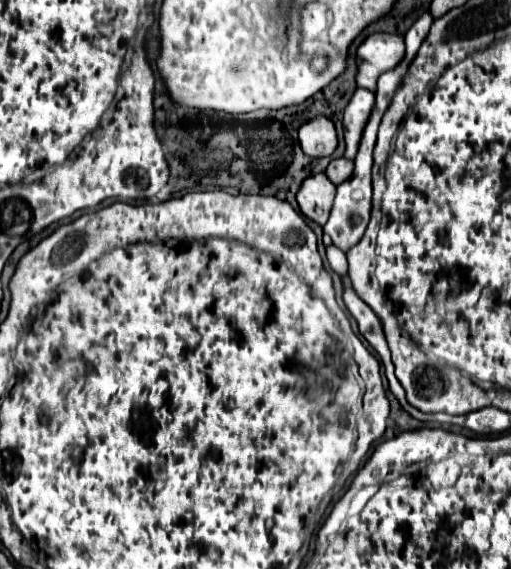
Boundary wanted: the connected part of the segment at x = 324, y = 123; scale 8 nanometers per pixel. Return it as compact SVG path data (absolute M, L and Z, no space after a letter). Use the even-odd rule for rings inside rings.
M317 116L299 128L299 142L307 156L323 158L331 156L337 148L335 124L327 116Z

